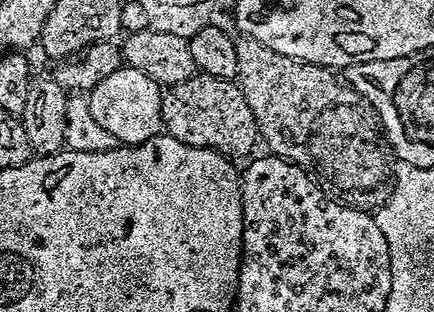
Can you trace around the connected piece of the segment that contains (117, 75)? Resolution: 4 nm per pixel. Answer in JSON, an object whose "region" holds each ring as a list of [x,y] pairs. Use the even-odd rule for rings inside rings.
{"region":[[[123,64],[119,70],[112,72],[99,84],[92,87],[87,98],[89,112],[101,128],[113,132],[117,140],[124,146],[136,146],[145,140],[154,138],[163,130],[163,90],[145,72],[137,72],[137,68]]]}

